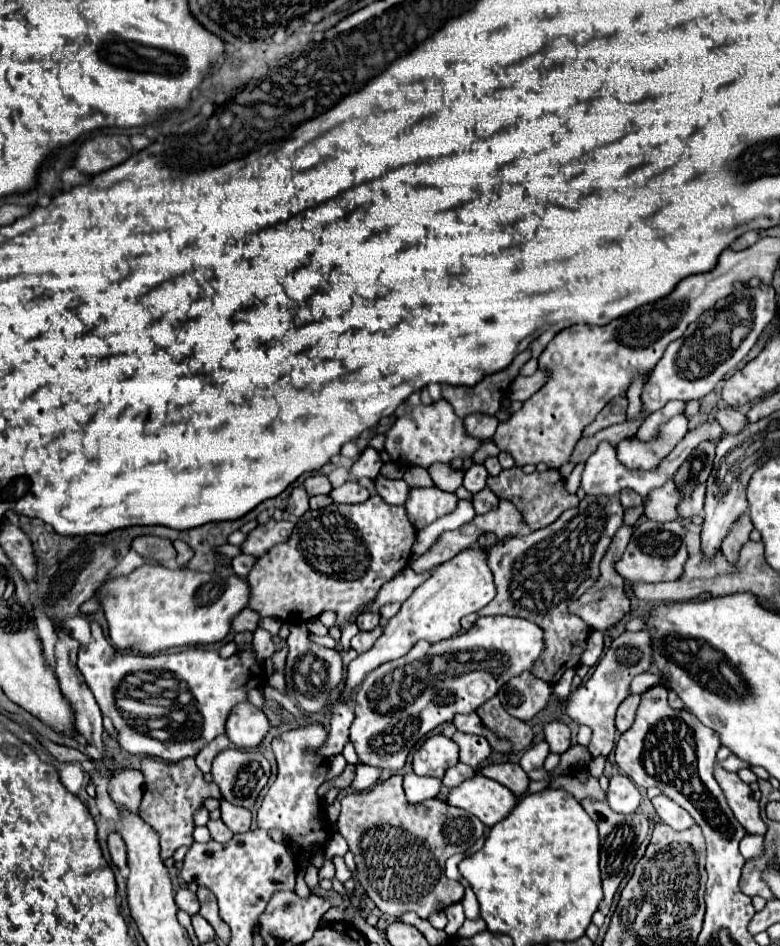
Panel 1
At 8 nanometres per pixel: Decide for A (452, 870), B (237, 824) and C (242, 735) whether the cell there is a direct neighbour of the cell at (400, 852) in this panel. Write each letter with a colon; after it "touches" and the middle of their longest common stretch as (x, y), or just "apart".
A: touches (444, 866)
B: apart
C: apart

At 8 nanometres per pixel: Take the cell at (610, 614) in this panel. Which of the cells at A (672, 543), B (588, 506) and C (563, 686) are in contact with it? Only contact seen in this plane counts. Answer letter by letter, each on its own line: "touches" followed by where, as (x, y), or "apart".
A: touches (621, 556)
B: touches (592, 583)
C: apart

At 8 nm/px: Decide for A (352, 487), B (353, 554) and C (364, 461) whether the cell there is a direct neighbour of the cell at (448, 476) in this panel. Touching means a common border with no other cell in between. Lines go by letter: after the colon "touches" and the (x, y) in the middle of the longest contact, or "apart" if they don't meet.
A: apart
B: apart
C: apart

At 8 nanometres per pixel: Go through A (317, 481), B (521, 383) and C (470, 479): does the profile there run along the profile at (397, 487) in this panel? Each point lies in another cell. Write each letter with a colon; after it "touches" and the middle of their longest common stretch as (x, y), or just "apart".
A: apart
B: apart
C: apart

